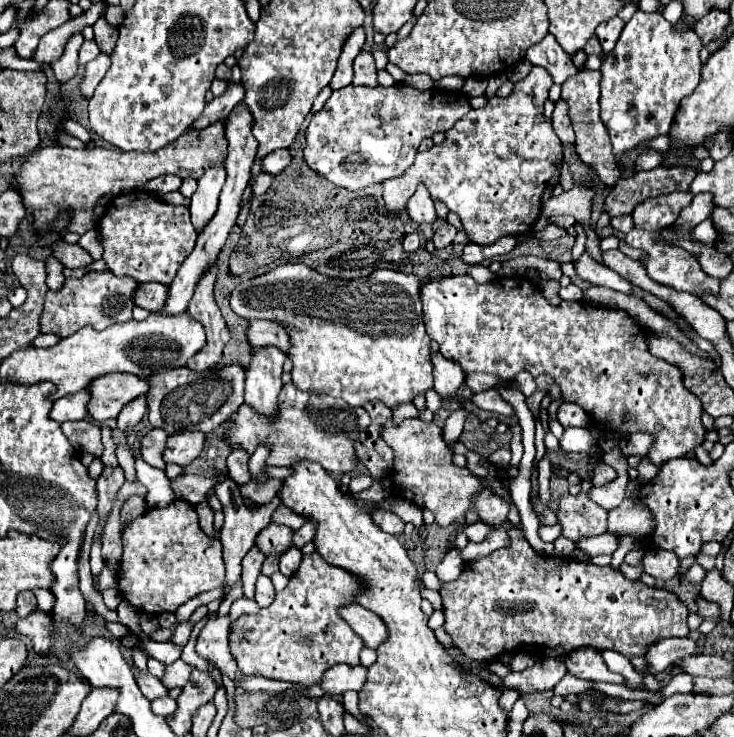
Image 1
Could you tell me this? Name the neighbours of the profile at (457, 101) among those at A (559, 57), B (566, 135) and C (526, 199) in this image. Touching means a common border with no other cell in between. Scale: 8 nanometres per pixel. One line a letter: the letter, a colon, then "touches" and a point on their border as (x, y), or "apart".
A: apart
B: apart
C: touches (405, 169)

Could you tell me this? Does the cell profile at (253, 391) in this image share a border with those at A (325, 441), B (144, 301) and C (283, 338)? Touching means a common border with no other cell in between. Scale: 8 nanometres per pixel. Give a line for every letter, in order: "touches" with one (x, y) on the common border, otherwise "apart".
A: touches (261, 415)
B: apart
C: touches (269, 347)

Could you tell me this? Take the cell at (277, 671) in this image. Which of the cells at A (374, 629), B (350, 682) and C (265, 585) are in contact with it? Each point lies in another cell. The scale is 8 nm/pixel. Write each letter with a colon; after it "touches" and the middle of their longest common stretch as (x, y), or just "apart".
A: touches (349, 623)
B: touches (336, 664)
C: touches (271, 601)

